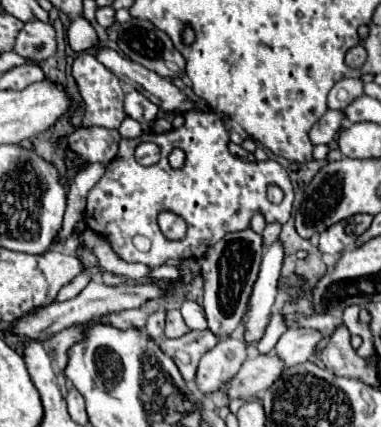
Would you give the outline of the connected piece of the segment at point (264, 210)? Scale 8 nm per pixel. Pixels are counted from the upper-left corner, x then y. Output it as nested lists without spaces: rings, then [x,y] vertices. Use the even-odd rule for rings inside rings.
[[[187,112],[185,114],[185,124],[179,130],[169,130],[163,134],[143,134],[141,138],[135,140],[121,140],[119,144],[119,152],[115,156],[113,162],[107,164],[103,178],[91,188],[89,196],[87,196],[87,210],[85,210],[85,224],[101,234],[111,248],[117,252],[119,258],[123,258],[125,262],[141,262],[147,264],[149,268],[157,268],[161,266],[167,258],[203,258],[207,248],[215,246],[225,234],[231,232],[241,232],[251,228],[251,218],[261,212],[265,222],[277,222],[277,224],[285,224],[291,216],[291,206],[293,206],[293,186],[291,180],[287,176],[287,172],[281,168],[281,164],[277,164],[275,160],[265,160],[265,162],[245,162],[239,158],[233,158],[233,154],[229,152],[229,132],[223,126],[223,120],[215,114],[215,112]],[[151,140],[161,148],[161,160],[153,166],[141,166],[135,162],[133,152],[137,148],[137,144]],[[173,148],[181,148],[187,154],[187,162],[181,170],[173,170],[167,164],[167,154]],[[269,184],[277,184],[283,192],[285,198],[281,204],[271,204],[265,196],[265,188]],[[159,212],[173,212],[177,216],[181,216],[187,222],[187,234],[181,240],[169,240],[161,234],[161,228],[157,226],[157,216]],[[141,234],[151,238],[153,246],[149,250],[149,254],[139,252],[133,246],[133,238]]]

